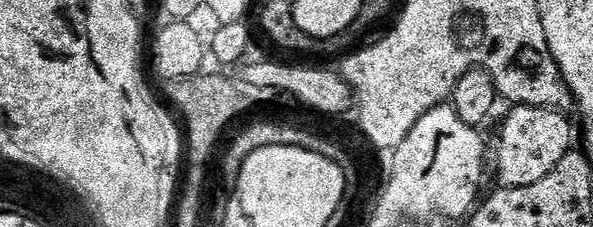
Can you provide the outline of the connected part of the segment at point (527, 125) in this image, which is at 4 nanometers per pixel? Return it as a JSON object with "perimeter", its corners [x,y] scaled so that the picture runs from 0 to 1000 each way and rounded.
{"perimeter":[[[865,463],[863,485],[850,520],[843,555],[843,648],[836,661],[836,784],[845,824],[880,828],[887,811],[907,811],[954,687],[960,661],[966,656],[965,555],[951,524],[953,507],[941,485],[927,485],[922,467],[874,467]]]}

